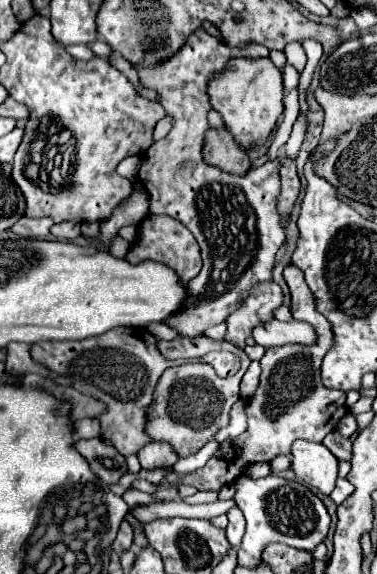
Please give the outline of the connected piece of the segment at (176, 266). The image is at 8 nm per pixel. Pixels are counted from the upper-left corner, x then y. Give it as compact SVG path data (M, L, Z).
M149 214L139 224L139 238L129 248L125 260L131 262L131 264L141 264L145 260L161 262L161 264L165 264L165 266L169 266L171 270L177 272L181 284L195 278L201 272L201 266L203 266L201 254L199 254L199 244L195 242L193 234L177 218L167 216L167 214Z

